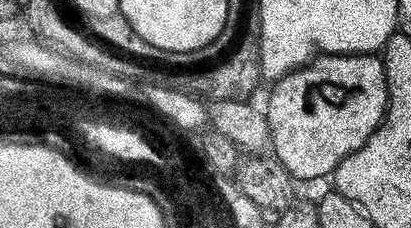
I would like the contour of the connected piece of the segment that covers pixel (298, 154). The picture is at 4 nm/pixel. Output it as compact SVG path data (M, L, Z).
M318 54L303 67L288 71L283 78L272 84L269 108L264 115L269 120L269 142L272 154L290 172L294 180L321 179L332 176L341 162L355 153L377 131L385 110L389 107L389 86L384 62L376 54L356 55Z

